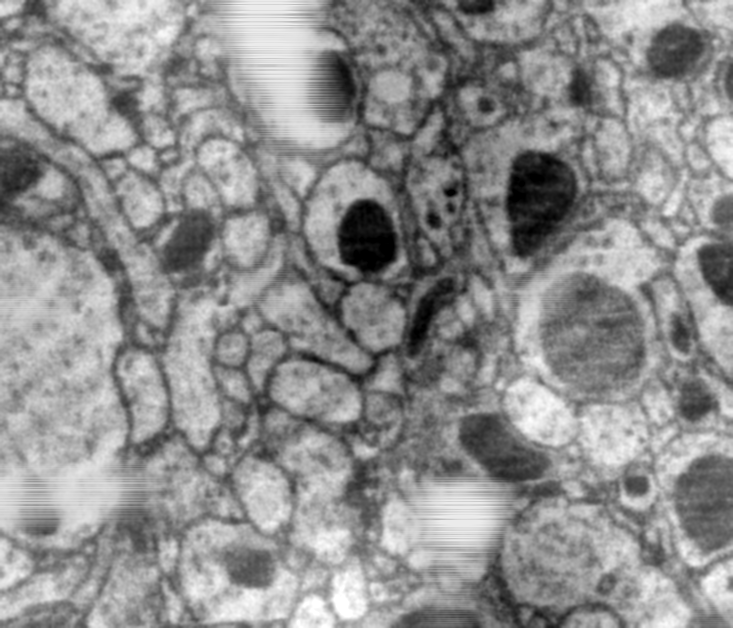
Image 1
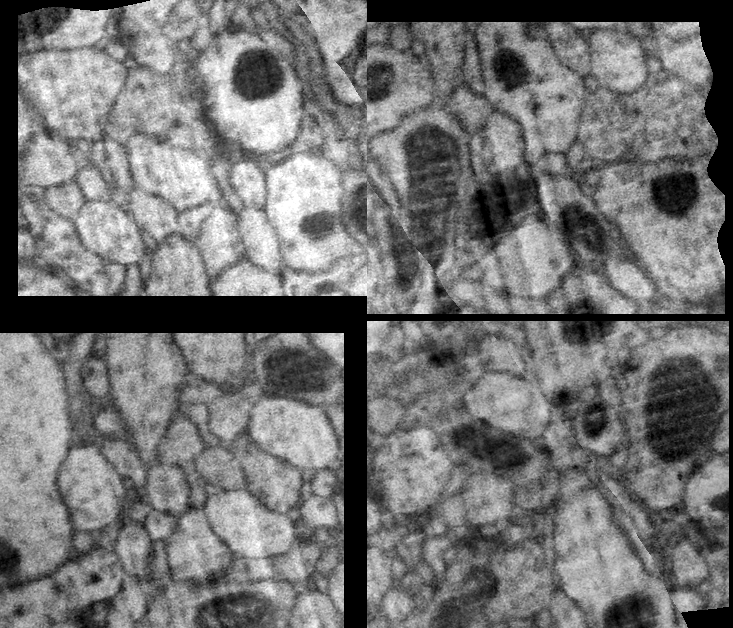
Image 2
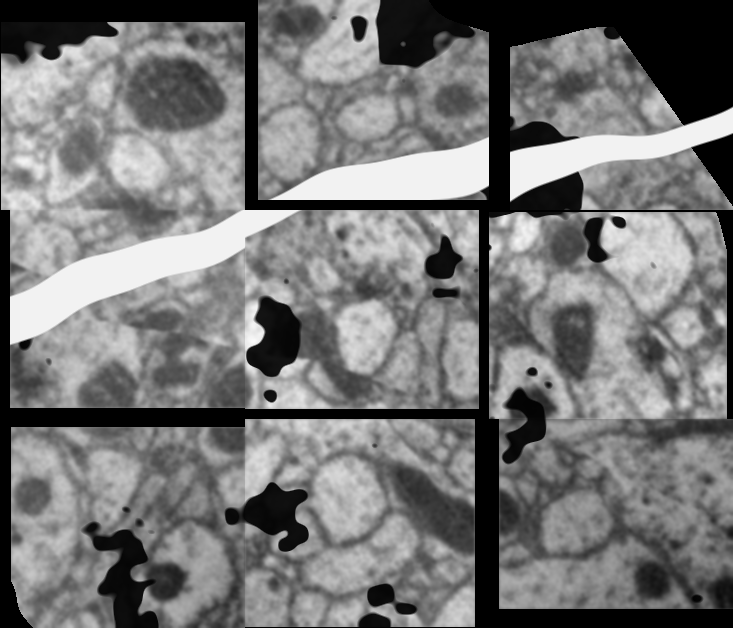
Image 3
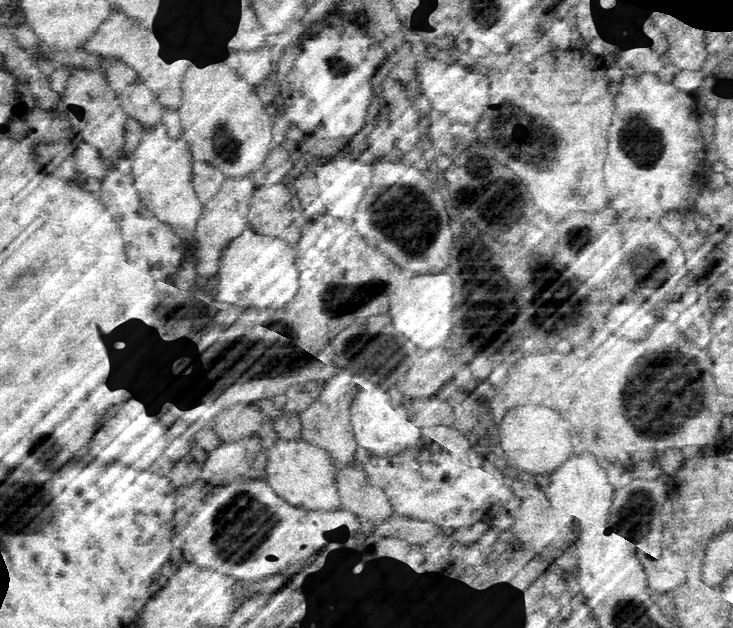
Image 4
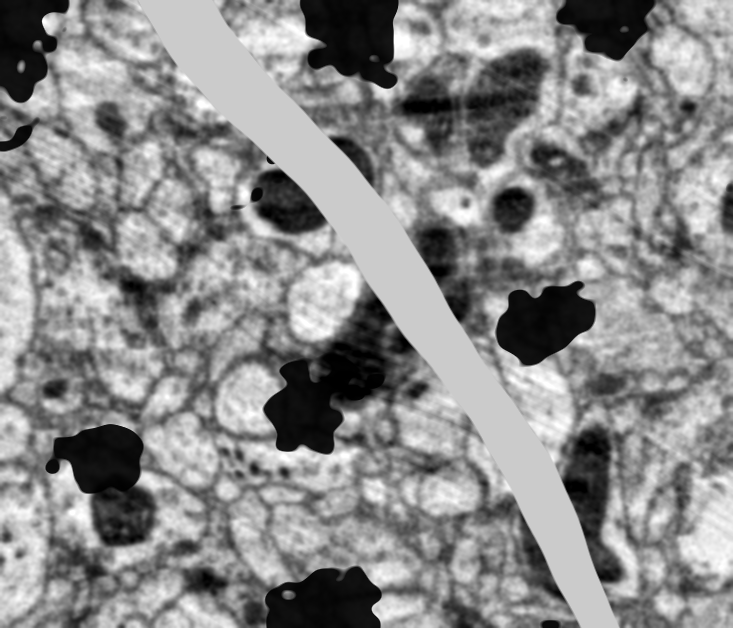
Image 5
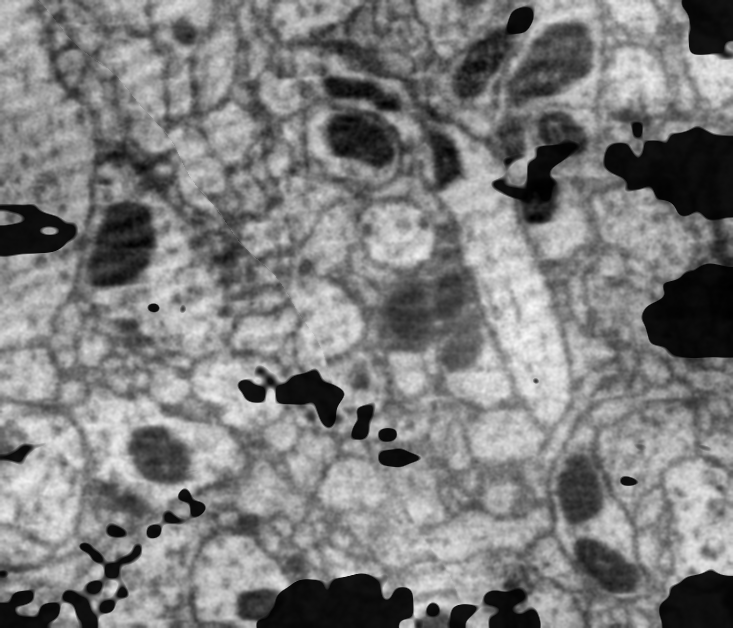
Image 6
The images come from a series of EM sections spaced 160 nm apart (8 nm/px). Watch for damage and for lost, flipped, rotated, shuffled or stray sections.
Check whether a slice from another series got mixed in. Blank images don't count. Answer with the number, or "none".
none

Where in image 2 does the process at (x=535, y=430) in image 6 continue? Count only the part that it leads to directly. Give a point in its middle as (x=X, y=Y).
(x=489, y=497)

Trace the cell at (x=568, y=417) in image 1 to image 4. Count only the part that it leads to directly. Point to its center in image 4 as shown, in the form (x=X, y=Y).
(x=534, y=438)

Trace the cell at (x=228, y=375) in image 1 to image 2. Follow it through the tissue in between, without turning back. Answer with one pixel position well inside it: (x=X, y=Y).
(x=220, y=467)

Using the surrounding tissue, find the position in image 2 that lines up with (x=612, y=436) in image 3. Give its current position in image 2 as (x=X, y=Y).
(x=116, y=593)

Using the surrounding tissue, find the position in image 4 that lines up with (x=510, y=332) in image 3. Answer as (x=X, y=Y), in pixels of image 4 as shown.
(x=316, y=552)

